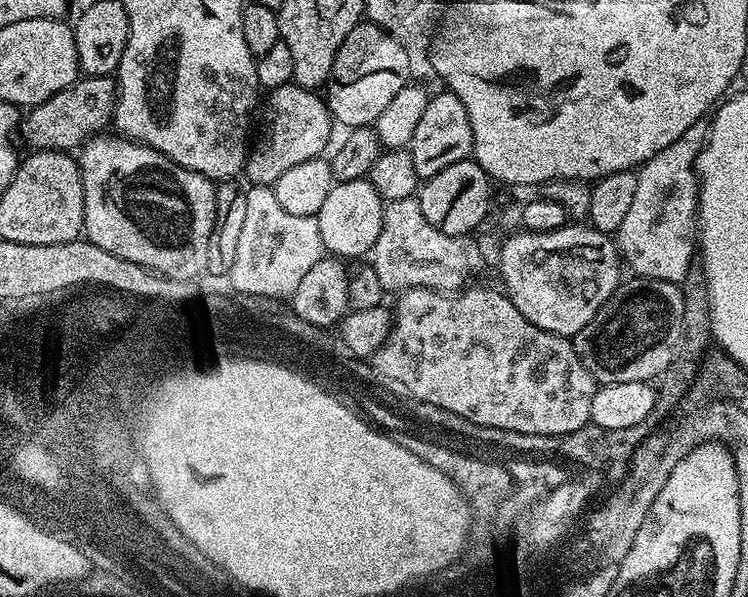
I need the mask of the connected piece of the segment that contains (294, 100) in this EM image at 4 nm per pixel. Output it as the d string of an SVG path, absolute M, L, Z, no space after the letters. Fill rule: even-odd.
M293 82L283 84L277 88L271 89L267 93L268 96L268 129L264 132L264 137L260 141L251 145L248 161L244 163L243 175L252 179L251 183L256 186L272 186L275 185L278 178L282 178L282 174L286 174L286 170L290 170L290 166L298 166L298 162L306 162L307 160L315 160L321 155L320 152L328 144L328 139L332 136L332 128L334 129L334 121L332 113L328 111L328 105L323 99L320 100L315 91L300 87L299 84Z

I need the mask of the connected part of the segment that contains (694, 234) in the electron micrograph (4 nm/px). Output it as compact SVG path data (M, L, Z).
M701 122L690 126L686 134L674 138L666 150L658 150L654 158L641 164L636 177L638 187L634 194L630 211L627 212L622 226L614 233L615 243L618 245L619 255L623 263L633 268L637 277L645 276L651 280L661 280L671 284L683 285L694 257L698 252L698 177L696 174L696 160L704 149L704 141L708 138L709 125Z

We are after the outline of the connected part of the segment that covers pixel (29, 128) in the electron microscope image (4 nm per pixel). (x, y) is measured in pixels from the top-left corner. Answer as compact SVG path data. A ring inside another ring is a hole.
M84 76L66 86L66 90L58 90L58 94L46 98L46 102L34 104L27 109L19 121L18 136L32 150L76 150L93 136L103 133L107 124L109 127L113 123L115 110L115 79L112 76Z

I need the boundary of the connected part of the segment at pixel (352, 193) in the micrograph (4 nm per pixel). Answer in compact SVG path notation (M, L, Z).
M351 180L333 183L330 194L322 201L322 210L315 216L318 234L322 234L325 253L336 258L344 256L364 256L371 253L378 233L382 231L382 214L386 201L374 190L369 180Z

